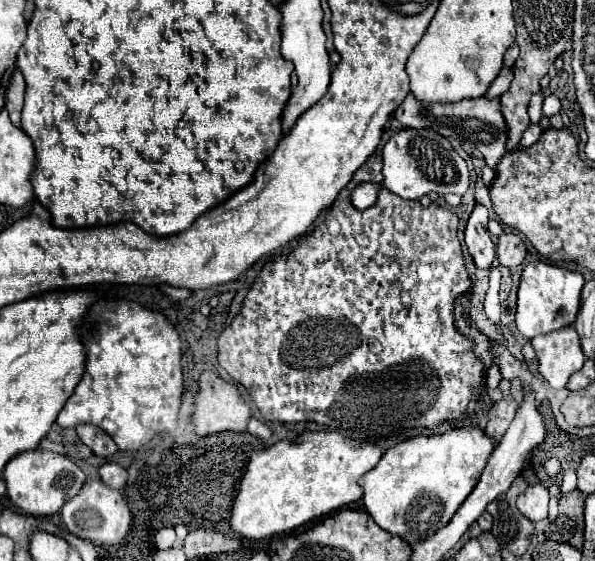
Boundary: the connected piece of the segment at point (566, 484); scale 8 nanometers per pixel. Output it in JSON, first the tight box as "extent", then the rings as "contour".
{"extent":[561,470,577,493],"contour":[[[566,470],[562,476],[561,481],[561,492],[568,493],[577,488],[577,475],[576,472],[573,470]]]}

